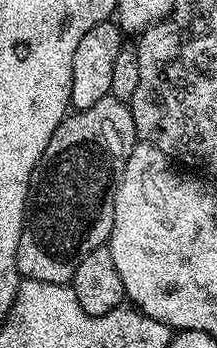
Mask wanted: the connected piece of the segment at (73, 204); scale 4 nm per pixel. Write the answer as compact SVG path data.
M112 95L99 99L99 103L91 103L91 107L70 112L59 123L55 135L51 135L51 143L47 143L37 163L31 182L25 226L17 248L17 270L22 278L69 285L83 255L102 248L108 242L115 219L117 185L121 182L127 159L138 141L135 119L128 104Z

